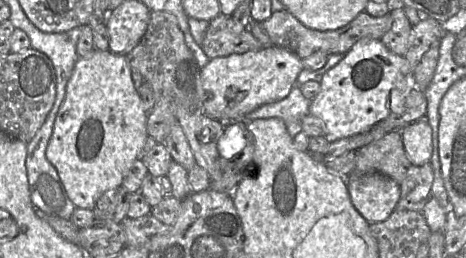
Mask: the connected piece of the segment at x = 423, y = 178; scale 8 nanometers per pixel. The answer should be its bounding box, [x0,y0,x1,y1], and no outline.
[396,164,434,212]

